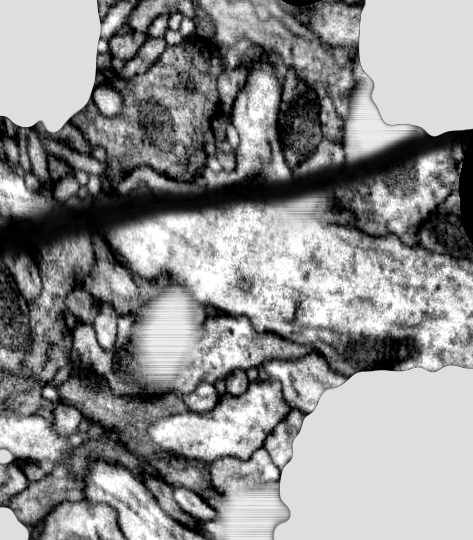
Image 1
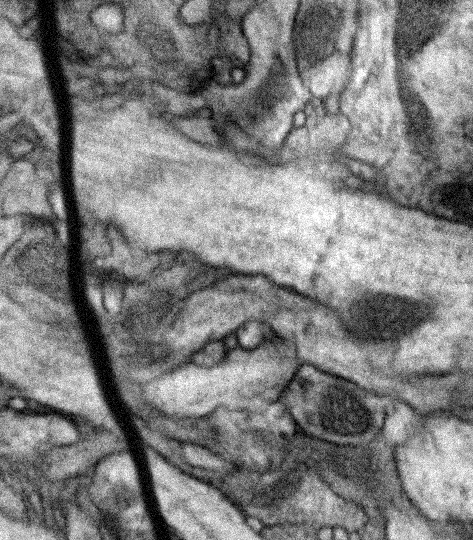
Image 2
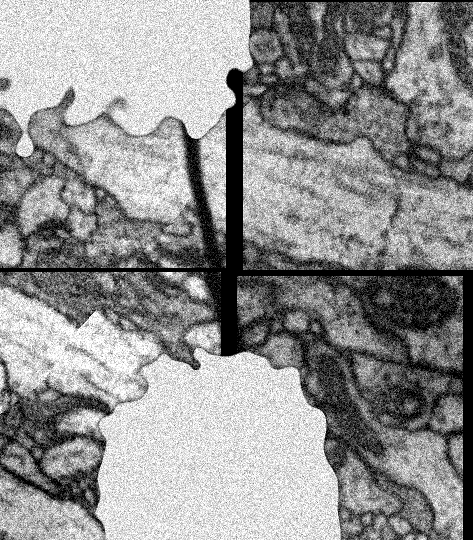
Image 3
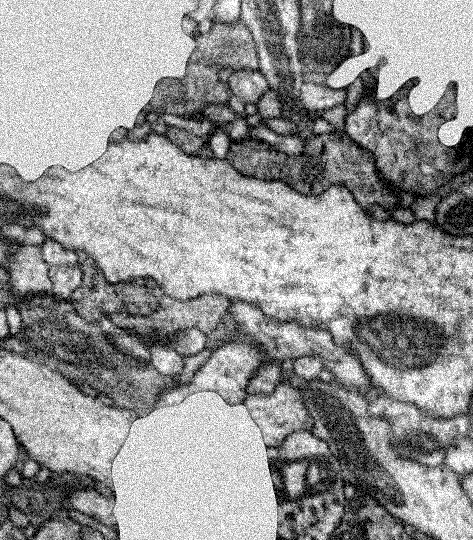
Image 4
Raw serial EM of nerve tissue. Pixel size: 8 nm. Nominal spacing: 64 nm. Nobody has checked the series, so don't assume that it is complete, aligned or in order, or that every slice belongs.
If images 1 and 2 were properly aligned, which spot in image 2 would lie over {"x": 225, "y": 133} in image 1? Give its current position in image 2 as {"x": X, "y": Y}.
{"x": 233, "y": 50}

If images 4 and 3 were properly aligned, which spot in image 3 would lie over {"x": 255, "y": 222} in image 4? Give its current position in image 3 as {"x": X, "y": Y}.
{"x": 280, "y": 166}

